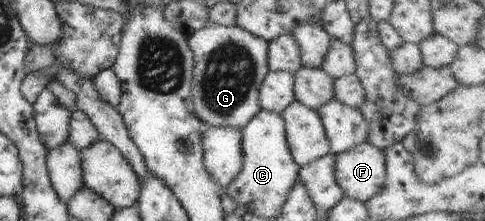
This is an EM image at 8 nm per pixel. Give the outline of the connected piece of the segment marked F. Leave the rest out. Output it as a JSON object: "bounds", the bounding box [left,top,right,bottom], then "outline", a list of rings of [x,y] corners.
{"bounds":[333,142,387,203],"outline":[[[364,142],[333,156],[335,178],[344,197],[365,203],[382,189],[387,176],[383,150]]]}

